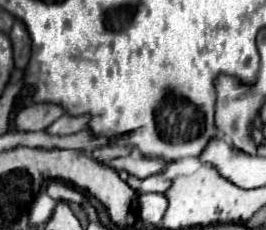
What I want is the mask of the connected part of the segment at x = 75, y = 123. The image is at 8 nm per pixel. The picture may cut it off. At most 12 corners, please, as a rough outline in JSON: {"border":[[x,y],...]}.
{"border":[[63,114],[49,134],[75,134],[85,130],[85,118]]}

